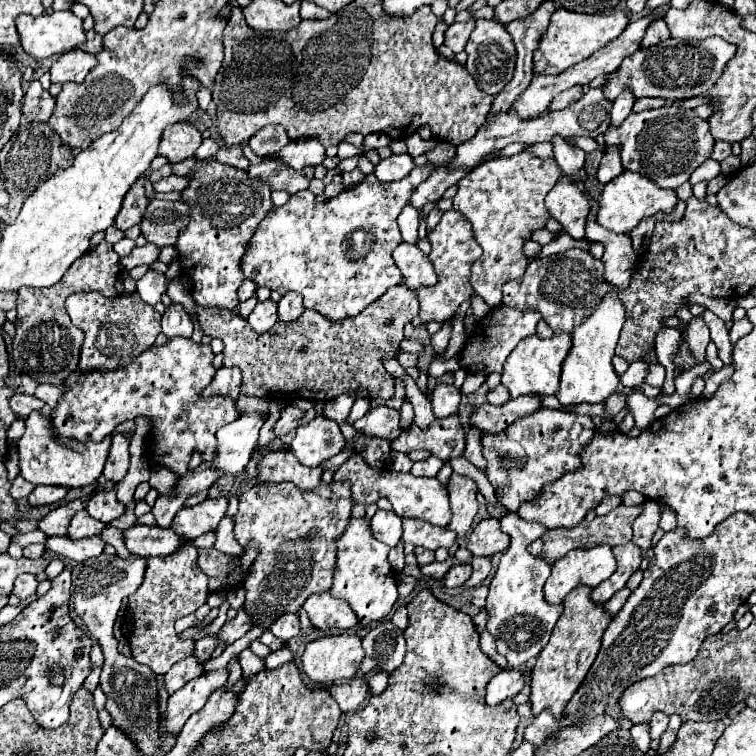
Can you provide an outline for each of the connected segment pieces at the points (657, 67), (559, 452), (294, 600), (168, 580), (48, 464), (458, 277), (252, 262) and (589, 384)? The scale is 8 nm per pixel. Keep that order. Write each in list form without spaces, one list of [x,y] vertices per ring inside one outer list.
[[[710,36],[706,40],[674,40],[668,38],[652,48],[640,48],[628,56],[620,70],[608,78],[602,86],[606,96],[614,100],[624,88],[632,88],[636,98],[664,98],[664,100],[688,100],[696,96],[706,96],[714,82],[722,76],[728,60],[732,60],[736,46],[730,42]]]
[[[540,408],[530,416],[514,420],[496,436],[482,436],[482,452],[488,462],[486,476],[500,504],[516,512],[522,502],[536,498],[548,480],[556,480],[556,476],[580,468],[580,456],[576,456],[576,452],[588,444],[592,432],[594,422],[590,416]]]
[[[292,482],[256,484],[240,496],[240,506],[234,516],[234,538],[242,548],[260,548],[258,558],[252,564],[252,572],[244,582],[246,604],[244,610],[252,614],[256,626],[270,626],[272,620],[284,612],[298,612],[304,600],[316,592],[326,592],[332,586],[334,572],[334,542],[344,524],[348,522],[352,508],[352,494],[348,482],[320,484],[314,490],[300,490]]]
[[[188,542],[188,548],[184,548],[184,552],[176,552],[176,556],[148,558],[144,582],[132,596],[128,596],[128,608],[122,622],[124,638],[128,640],[132,658],[138,664],[146,664],[156,676],[164,676],[176,662],[192,654],[194,640],[180,638],[174,632],[174,622],[206,604],[206,584],[206,576],[200,572],[200,568],[196,568],[196,546],[192,542]]]
[[[32,412],[32,416],[26,418],[26,432],[16,442],[18,454],[20,454],[20,476],[24,476],[32,484],[44,484],[44,486],[64,486],[64,488],[80,488],[86,484],[92,484],[100,474],[108,458],[108,450],[112,446],[112,438],[104,438],[102,442],[88,442],[84,452],[74,452],[70,448],[64,448],[62,444],[56,444],[56,440],[50,434],[50,420],[48,416],[40,412]]]
[[[456,210],[442,214],[440,224],[432,232],[428,232],[428,240],[432,244],[432,252],[428,260],[434,266],[438,282],[432,288],[420,288],[418,292],[420,318],[422,322],[432,322],[432,320],[446,322],[456,314],[460,304],[472,296],[472,286],[468,284],[468,272],[472,262],[480,258],[480,246],[472,240],[472,226]]]
[[[430,166],[414,168],[406,178],[396,182],[380,182],[376,176],[368,174],[354,188],[346,188],[336,198],[316,202],[310,190],[302,190],[290,196],[284,206],[274,206],[262,224],[256,228],[246,252],[242,256],[242,270],[246,278],[254,280],[258,286],[266,286],[280,294],[298,292],[304,298],[304,308],[316,310],[332,322],[360,314],[368,304],[382,296],[388,288],[402,284],[400,270],[392,260],[392,250],[402,242],[396,218],[404,204],[410,200],[418,184],[424,182],[434,172]]]
[[[608,292],[600,304],[594,308],[594,312],[572,330],[572,348],[562,362],[562,376],[560,376],[560,390],[556,392],[556,398],[564,406],[576,406],[576,404],[598,404],[604,402],[612,392],[616,392],[616,386],[620,384],[620,378],[616,376],[612,368],[612,356],[614,348],[620,336],[620,330],[624,326],[624,306],[616,292]]]

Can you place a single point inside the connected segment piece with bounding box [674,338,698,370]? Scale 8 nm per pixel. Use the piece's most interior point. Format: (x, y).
(683, 359)

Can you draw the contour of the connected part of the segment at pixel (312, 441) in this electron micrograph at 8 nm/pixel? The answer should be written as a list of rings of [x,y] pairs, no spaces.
[[[318,416],[310,424],[298,426],[296,438],[292,440],[290,448],[304,466],[316,468],[332,456],[340,454],[344,446],[346,440],[338,424],[326,416]]]

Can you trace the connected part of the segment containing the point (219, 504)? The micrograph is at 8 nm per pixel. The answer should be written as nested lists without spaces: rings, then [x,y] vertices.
[[[208,498],[192,508],[182,508],[176,518],[172,520],[172,528],[176,532],[184,532],[188,540],[194,540],[202,534],[214,532],[220,524],[220,520],[226,516],[228,502],[226,498]]]

